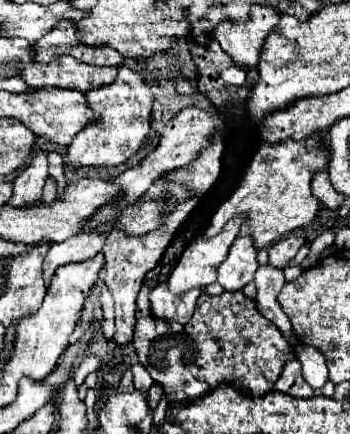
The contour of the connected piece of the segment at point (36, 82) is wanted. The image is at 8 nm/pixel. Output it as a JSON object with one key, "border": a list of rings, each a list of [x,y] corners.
{"border":[[[55,56],[49,64],[25,64],[21,78],[29,86],[55,86],[77,90],[85,94],[91,88],[99,88],[103,84],[111,84],[117,76],[115,66],[93,66],[85,64],[73,56]]]}

